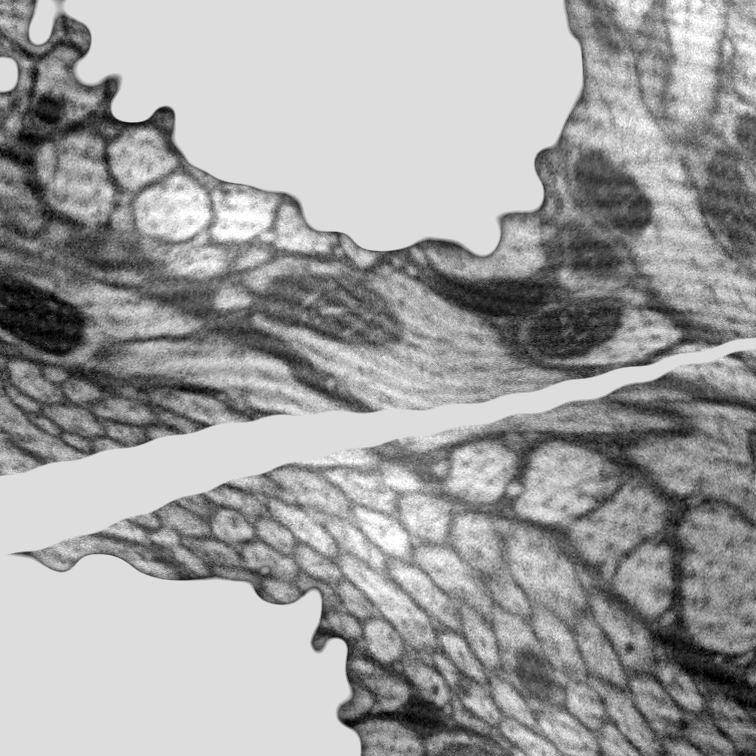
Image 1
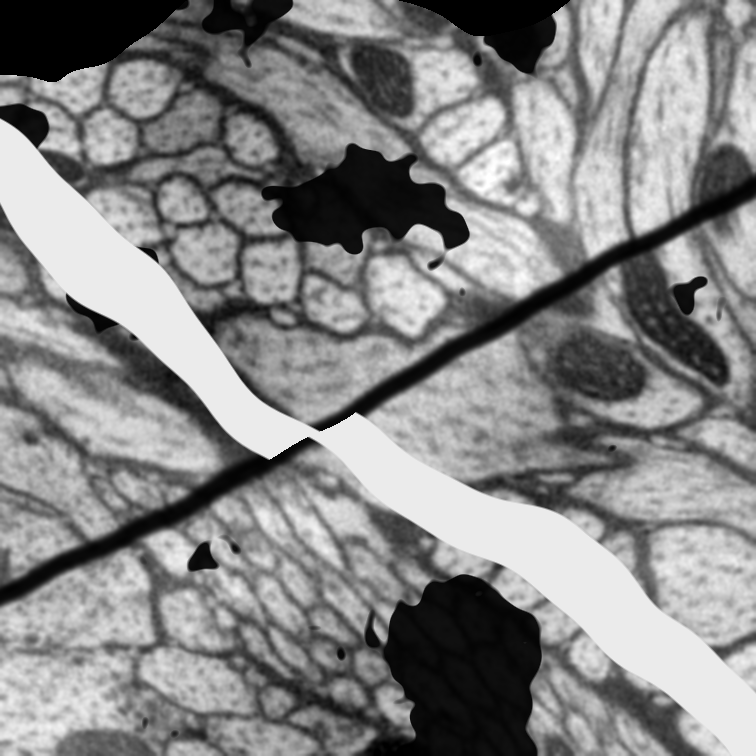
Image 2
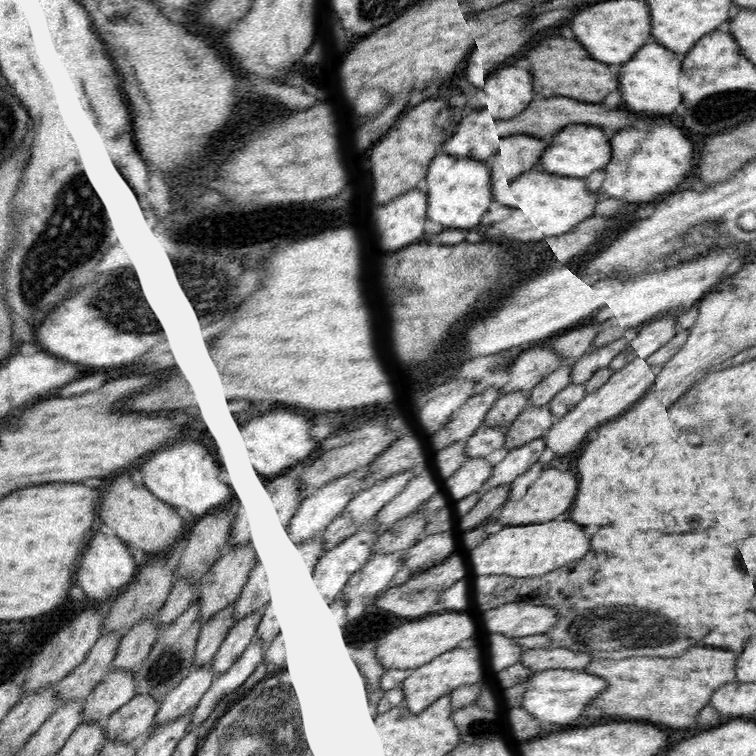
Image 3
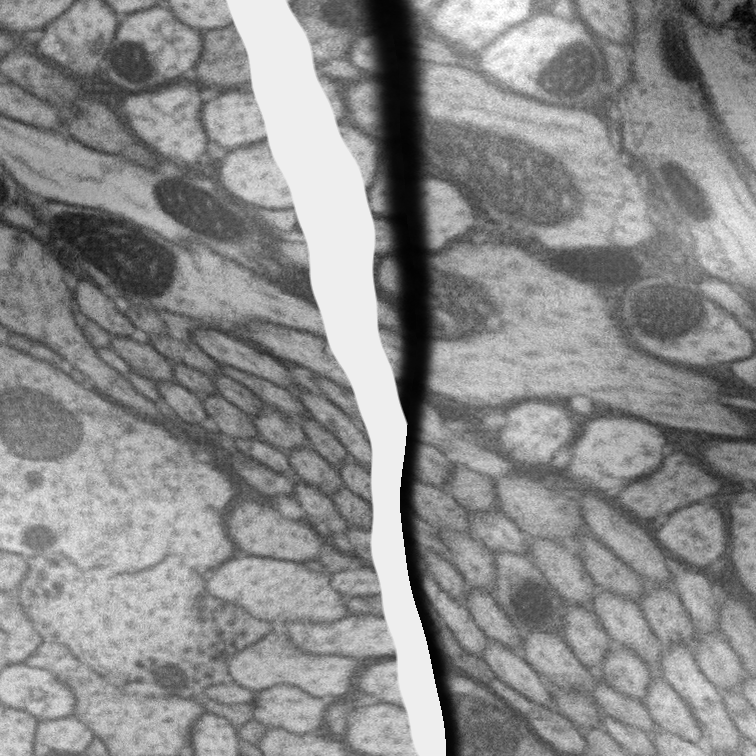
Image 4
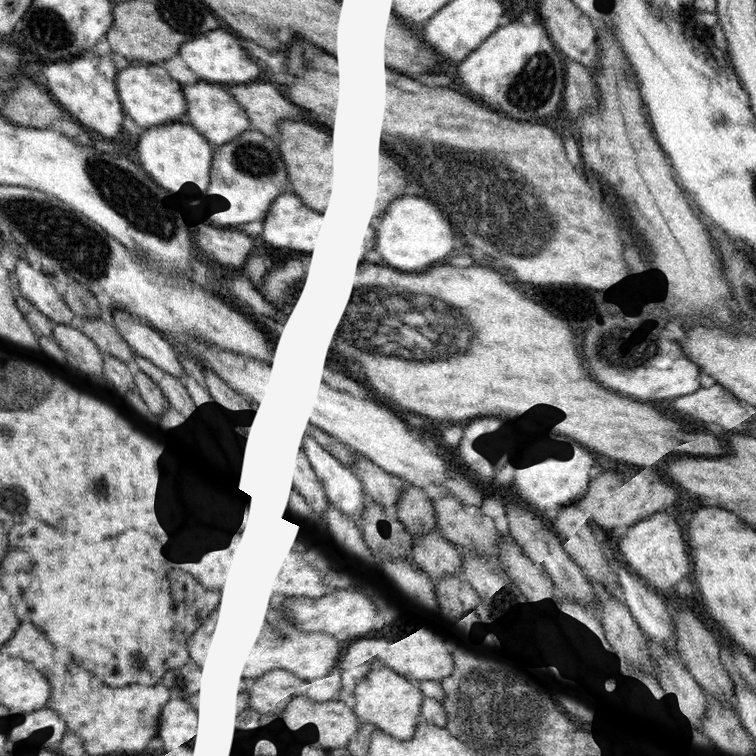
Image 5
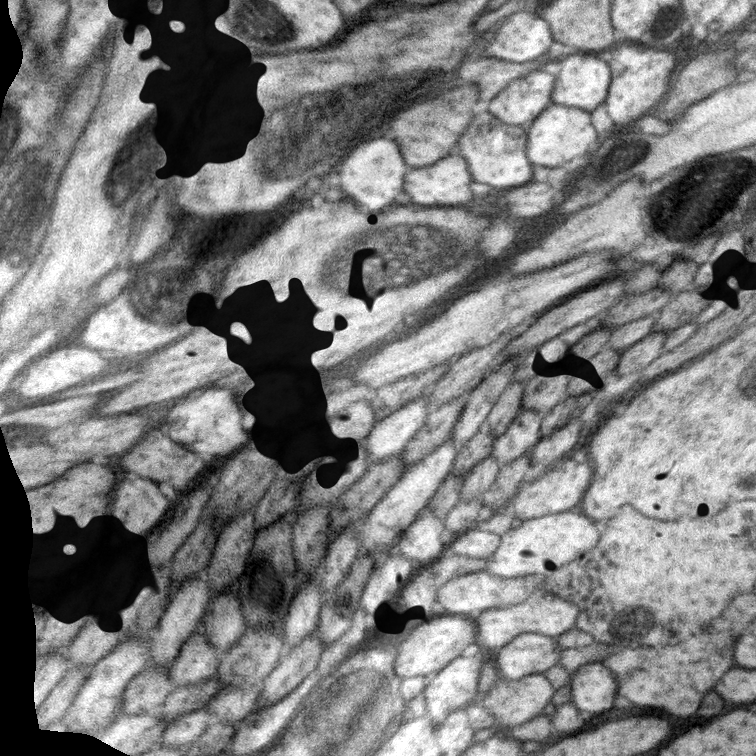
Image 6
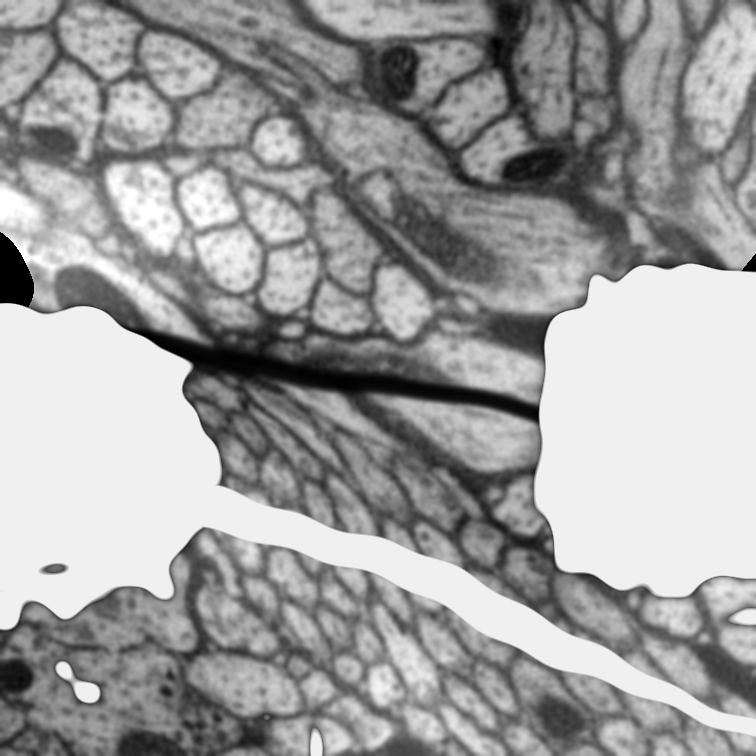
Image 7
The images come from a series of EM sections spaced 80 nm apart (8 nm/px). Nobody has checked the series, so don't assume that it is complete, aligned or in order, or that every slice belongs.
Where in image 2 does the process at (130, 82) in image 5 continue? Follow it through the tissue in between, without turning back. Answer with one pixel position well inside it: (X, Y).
(180, 202)

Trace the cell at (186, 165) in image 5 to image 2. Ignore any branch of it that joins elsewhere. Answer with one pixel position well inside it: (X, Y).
(209, 255)

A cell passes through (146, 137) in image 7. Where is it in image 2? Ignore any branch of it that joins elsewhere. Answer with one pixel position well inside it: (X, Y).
(112, 141)

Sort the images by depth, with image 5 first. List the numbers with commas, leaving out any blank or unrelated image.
5, 4, 6, 1, 7, 3, 2

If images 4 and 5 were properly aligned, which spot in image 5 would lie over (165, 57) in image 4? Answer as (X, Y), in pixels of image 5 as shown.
(75, 26)

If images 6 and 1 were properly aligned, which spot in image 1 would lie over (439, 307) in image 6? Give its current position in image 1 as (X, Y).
(307, 362)

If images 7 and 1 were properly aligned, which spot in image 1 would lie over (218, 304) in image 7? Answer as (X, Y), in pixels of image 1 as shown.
(152, 264)

